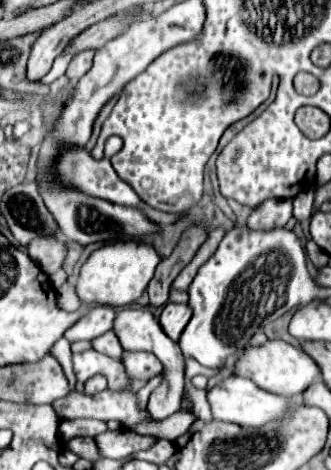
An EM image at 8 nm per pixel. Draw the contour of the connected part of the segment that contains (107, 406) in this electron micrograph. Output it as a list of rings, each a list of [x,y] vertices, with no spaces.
[[[102,390],[94,396],[70,392],[66,398],[60,398],[52,404],[60,418],[76,420],[76,418],[94,418],[94,420],[116,420],[124,428],[134,428],[144,420],[152,420],[148,410],[138,406],[138,394],[132,390],[114,392]]]

